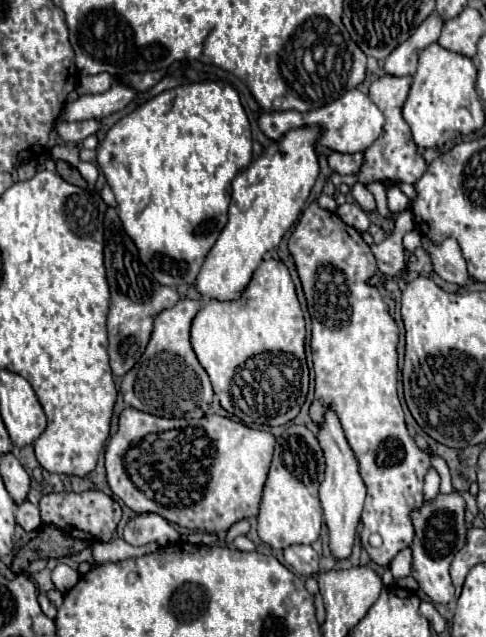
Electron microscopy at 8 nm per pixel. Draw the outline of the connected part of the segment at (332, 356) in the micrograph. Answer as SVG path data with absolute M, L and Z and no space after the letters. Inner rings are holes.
M311 202L301 214L301 220L289 238L289 252L295 258L313 322L311 350L315 370L315 400L311 404L311 418L315 418L315 422L321 426L326 410L331 408L337 414L367 486L367 500L361 516L361 544L373 562L385 566L399 550L413 542L415 526L411 522L411 512L423 506L423 476L431 468L429 456L417 448L405 426L403 410L397 397L399 328L391 318L379 290L369 284L371 276L377 272L371 248L363 242L361 234L347 226L335 212L323 210L317 202ZM373 532L383 538L379 548L369 544L369 536Z

